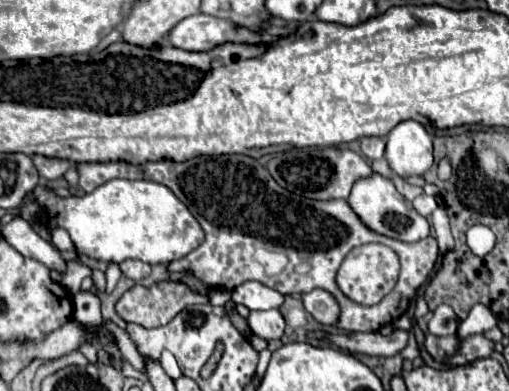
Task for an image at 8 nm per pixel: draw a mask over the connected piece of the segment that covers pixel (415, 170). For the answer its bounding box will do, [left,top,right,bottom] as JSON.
[385,121,433,177]

